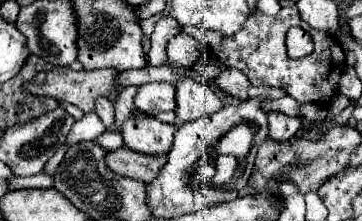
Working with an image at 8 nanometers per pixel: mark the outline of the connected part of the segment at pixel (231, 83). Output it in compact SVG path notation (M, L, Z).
M235 68L223 71L215 79L215 83L220 89L241 100L248 99L248 88L251 86L251 83L241 71Z

